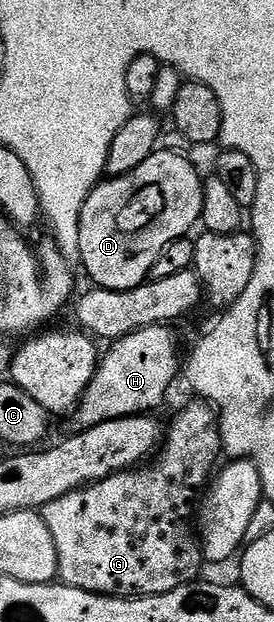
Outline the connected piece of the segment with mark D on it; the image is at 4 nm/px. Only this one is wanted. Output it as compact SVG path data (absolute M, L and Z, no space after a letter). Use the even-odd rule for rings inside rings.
M155 151L148 157L147 159L143 159L143 163L139 163L139 167L135 167L135 171L131 171L130 173L125 173L121 177L109 177L108 179L102 180L97 186L91 191L91 195L87 199L87 203L83 203L83 215L79 215L79 255L81 256L80 268L82 270L85 269L85 273L87 276L93 280L92 284L96 286L98 289L110 289L111 291L127 291L128 289L134 289L135 287L139 287L140 285L144 285L146 281L150 280L149 272L151 271L151 267L155 263L155 259L159 259L159 251L163 251L163 247L167 247L167 243L171 243L175 239L179 239L180 237L190 236L194 231L193 228L198 228L201 212L203 211L203 195L205 194L205 181L203 177L200 177L197 174L197 169L192 165L191 162L188 161L185 157L180 157L177 153L161 153L162 151Z

